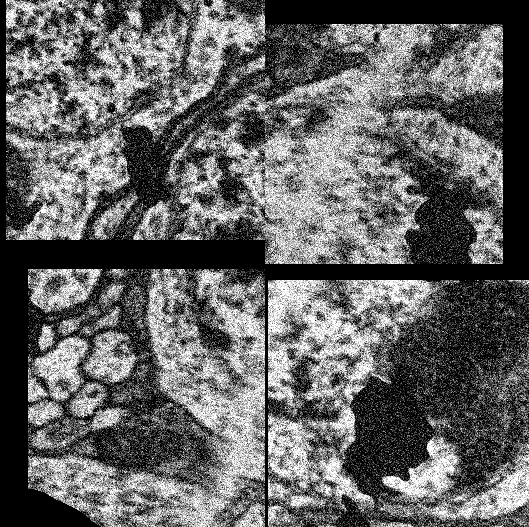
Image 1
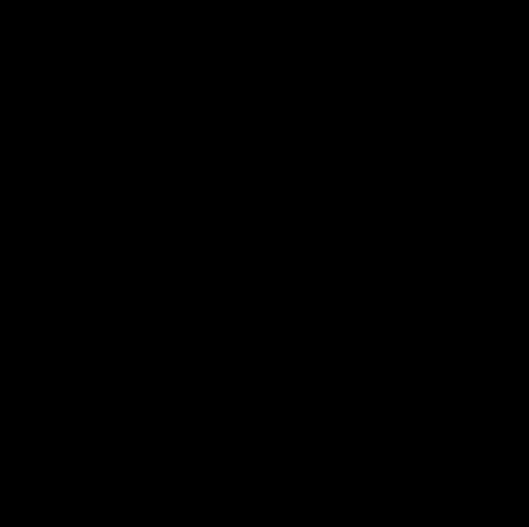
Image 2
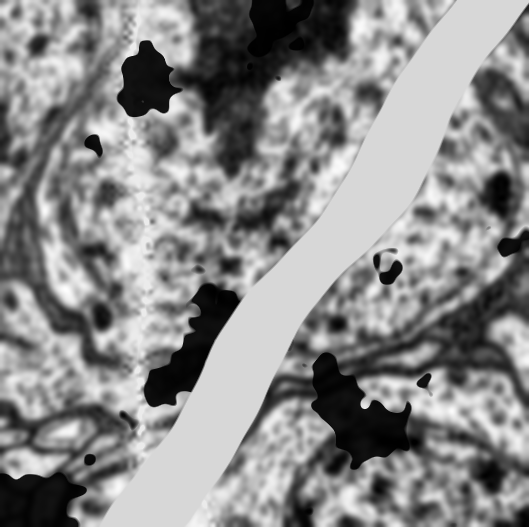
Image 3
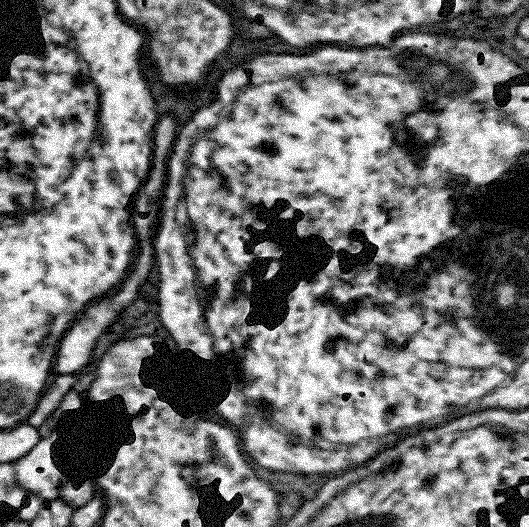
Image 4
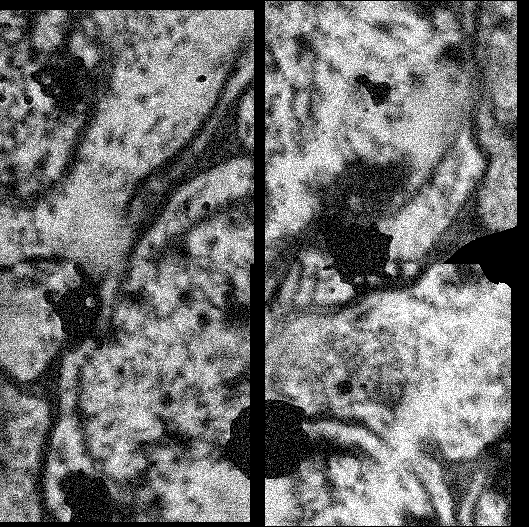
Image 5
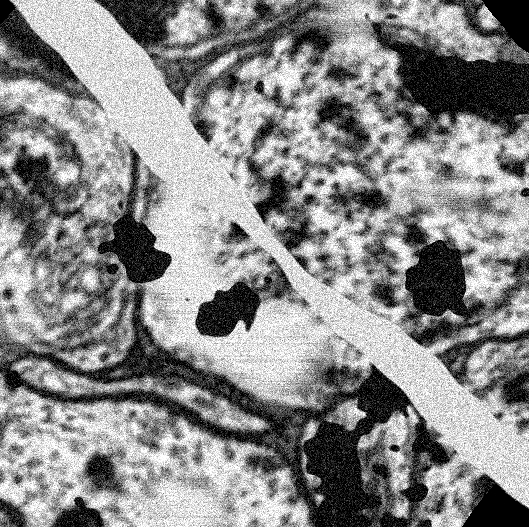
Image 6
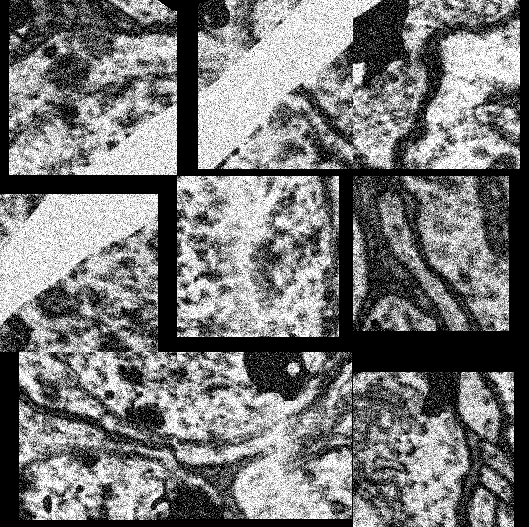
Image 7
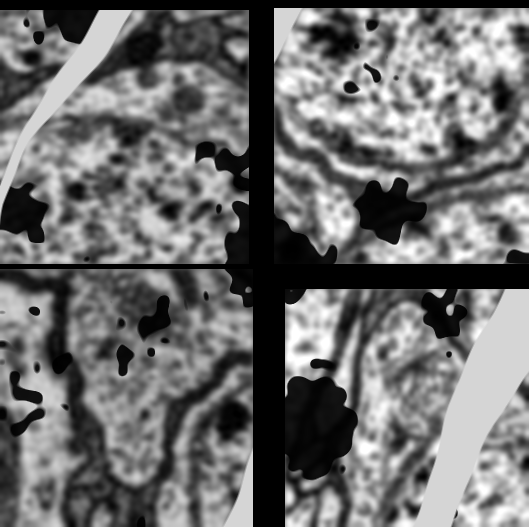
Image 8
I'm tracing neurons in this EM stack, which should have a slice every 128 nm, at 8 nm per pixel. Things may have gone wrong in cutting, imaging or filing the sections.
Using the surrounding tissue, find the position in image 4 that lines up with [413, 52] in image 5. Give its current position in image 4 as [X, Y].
[381, 382]

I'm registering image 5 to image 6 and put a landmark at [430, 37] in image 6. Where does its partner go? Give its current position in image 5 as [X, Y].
[399, 210]

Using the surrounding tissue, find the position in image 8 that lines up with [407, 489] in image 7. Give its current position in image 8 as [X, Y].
[401, 472]

